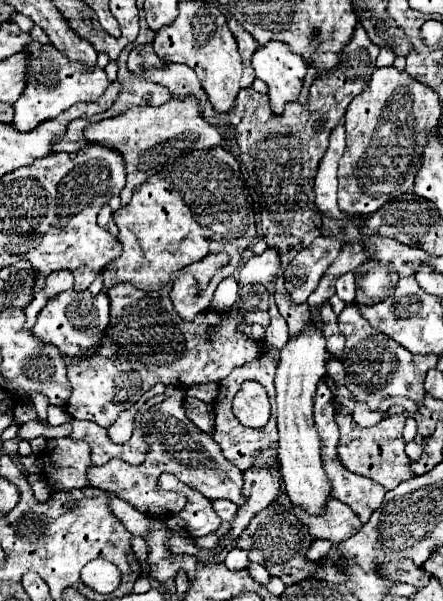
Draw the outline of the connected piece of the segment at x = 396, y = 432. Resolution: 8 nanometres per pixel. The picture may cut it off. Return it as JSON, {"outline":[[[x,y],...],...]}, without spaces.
{"outline":[[[403,414],[388,416],[388,420],[378,422],[374,428],[362,428],[354,422],[353,416],[336,416],[336,422],[340,426],[340,444],[338,444],[338,456],[340,462],[354,474],[366,476],[378,484],[384,486],[384,490],[396,488],[402,480],[408,480],[414,476],[410,470],[410,458],[404,452],[404,440],[402,440],[402,428],[406,418]]]}

